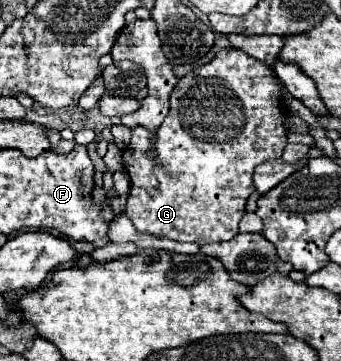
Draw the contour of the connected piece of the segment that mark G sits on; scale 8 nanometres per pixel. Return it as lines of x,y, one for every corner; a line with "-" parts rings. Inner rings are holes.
224,48
212,62
180,78
170,96
170,112
156,130
156,140
152,132
134,128
132,142
122,154
124,168
130,176
126,216
134,222
136,230
178,242
196,242
200,246
234,238
246,200
254,192
254,168
280,158
288,144
284,130
288,112
282,104
282,90
270,68
236,48
-
152,146
156,148
156,162
148,158

